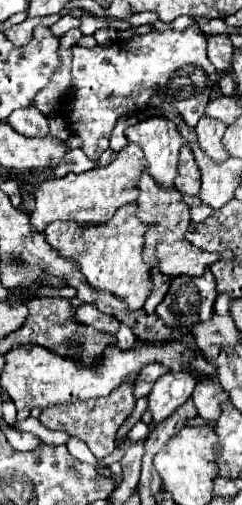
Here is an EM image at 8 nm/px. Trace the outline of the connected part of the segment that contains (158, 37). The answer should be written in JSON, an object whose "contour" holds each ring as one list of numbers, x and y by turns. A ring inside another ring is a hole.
{"contour":[[188,28,182,32,176,30,148,32,144,36,136,34,130,40,116,40,110,46,94,46,94,48,72,46,70,50,72,50,72,82,66,94,66,104,70,108,66,122,72,134,82,140,80,148,90,160,98,160,98,156,104,150,108,150,108,138,114,130,116,120,124,114,150,108,150,100,154,96,158,98,166,96,166,102,180,112,186,124,194,128,198,120,204,116,204,108,210,102,212,86,218,82,218,72,206,58,206,38,196,28]]}

